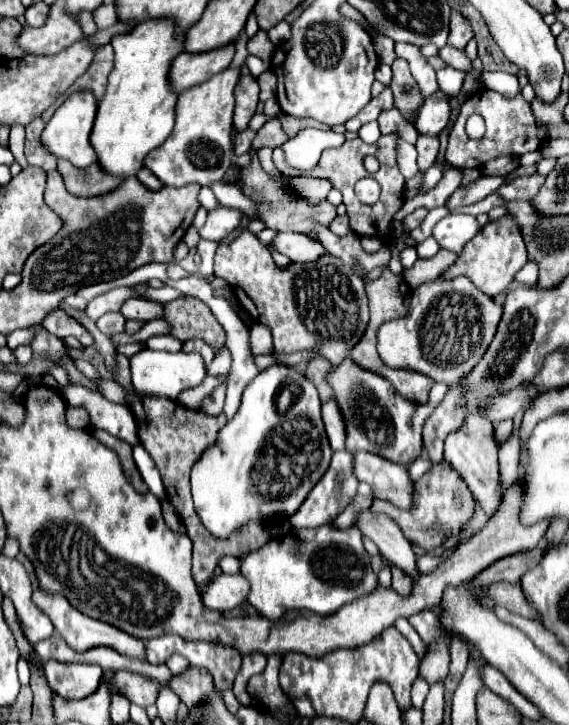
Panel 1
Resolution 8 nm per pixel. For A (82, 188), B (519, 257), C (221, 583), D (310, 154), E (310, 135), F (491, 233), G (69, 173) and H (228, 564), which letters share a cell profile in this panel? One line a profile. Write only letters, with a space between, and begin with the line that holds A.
A G
B F
C
D E
H

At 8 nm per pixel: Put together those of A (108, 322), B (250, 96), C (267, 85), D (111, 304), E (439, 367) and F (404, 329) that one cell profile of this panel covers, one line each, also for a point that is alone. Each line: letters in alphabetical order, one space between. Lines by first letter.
A
B
C
D
E F

